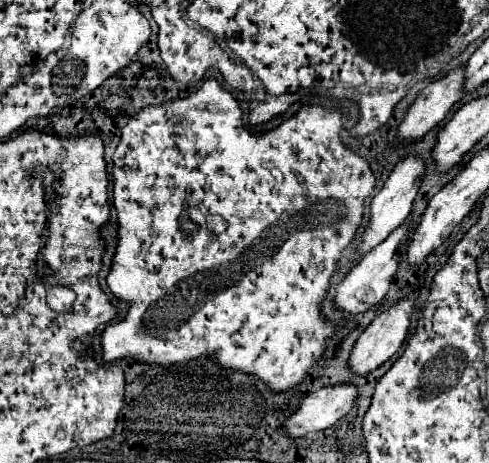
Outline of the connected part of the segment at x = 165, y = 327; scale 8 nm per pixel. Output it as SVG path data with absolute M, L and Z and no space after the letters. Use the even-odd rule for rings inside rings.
M210 77L204 81L200 89L190 93L184 99L164 101L160 105L148 105L140 109L122 129L120 143L112 157L114 169L114 207L118 211L118 233L116 233L116 253L112 259L110 273L106 277L108 289L112 295L124 303L128 303L128 313L118 325L108 325L102 331L102 359L104 363L114 363L118 359L132 359L142 365L158 365L170 367L176 363L192 361L194 357L212 357L222 369L240 371L246 375L254 375L262 379L272 391L288 391L302 385L314 365L324 357L326 341L336 333L336 323L324 315L324 299L328 295L328 287L340 259L340 251L352 245L354 235L362 223L364 199L374 193L376 177L364 157L344 145L340 131L348 121L348 111L328 109L324 105L302 105L298 113L282 121L278 127L268 129L264 133L252 133L244 125L244 113L240 109L238 99L220 85L218 79ZM208 215L220 215L228 223L228 229L222 235L214 235L206 229ZM192 221L198 229L192 233L184 233L184 223Z

